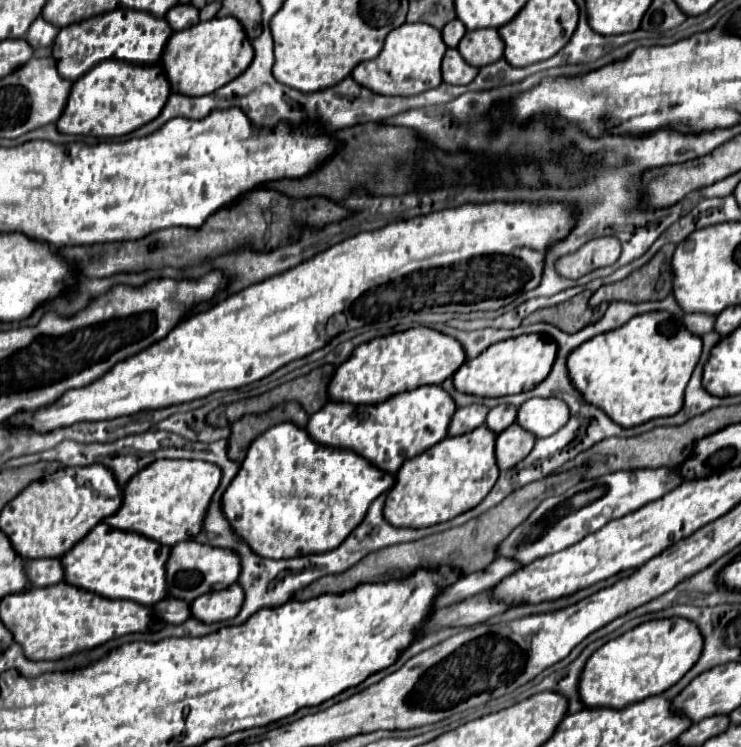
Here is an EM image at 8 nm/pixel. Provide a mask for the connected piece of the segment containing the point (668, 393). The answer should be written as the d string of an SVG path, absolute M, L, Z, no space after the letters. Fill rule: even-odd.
M668 311L642 313L626 325L602 333L568 357L574 387L584 399L600 407L620 427L636 427L654 417L676 415L682 409L686 383L702 355L702 339L682 327L682 319Z

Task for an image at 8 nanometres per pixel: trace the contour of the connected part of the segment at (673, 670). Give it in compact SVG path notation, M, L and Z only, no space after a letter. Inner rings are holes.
M690 619L648 621L602 645L586 663L580 677L580 697L586 707L622 709L630 703L660 695L694 667L702 655L702 633Z

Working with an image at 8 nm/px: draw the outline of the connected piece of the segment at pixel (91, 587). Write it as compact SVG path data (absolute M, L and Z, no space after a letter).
M98 523L76 547L60 557L66 581L108 599L132 599L142 605L154 605L168 597L166 591L166 559L170 547L132 531L118 531L106 523Z

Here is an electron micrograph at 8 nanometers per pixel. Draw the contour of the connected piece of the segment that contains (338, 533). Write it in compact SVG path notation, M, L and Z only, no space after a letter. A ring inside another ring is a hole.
M280 423L264 431L252 441L246 459L230 487L222 497L224 515L234 527L234 531L262 557L268 559L288 559L298 555L312 555L332 551L350 535L358 523L366 517L370 503L390 491L396 483L396 475L378 471L368 459L354 455L354 451L338 451L334 447L322 447L314 443L306 429L294 423Z

